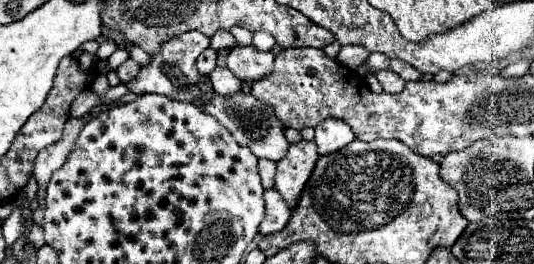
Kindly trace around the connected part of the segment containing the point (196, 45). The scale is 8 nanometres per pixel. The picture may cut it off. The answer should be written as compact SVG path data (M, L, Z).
M190 30L190 32L184 32L182 36L178 38L172 38L170 42L164 42L162 44L162 50L158 50L158 54L150 56L150 64L148 66L142 66L140 68L140 74L128 82L128 88L136 94L164 94L164 96L170 96L174 100L182 100L182 102L192 102L192 100L204 100L200 90L194 90L196 88L196 82L200 80L200 74L196 72L194 68L194 62L196 58L208 48L210 44L210 38L196 32L196 30Z

